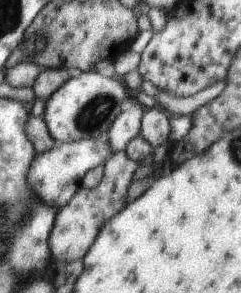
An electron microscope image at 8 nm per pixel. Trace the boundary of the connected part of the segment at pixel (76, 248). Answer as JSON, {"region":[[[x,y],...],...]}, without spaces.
{"region":[[[126,151],[113,153],[104,166],[104,175],[99,184],[92,189],[86,189],[82,186],[73,195],[73,198],[58,210],[48,238],[53,260],[62,263],[82,262],[87,251],[98,237],[102,226],[123,209],[123,204],[127,198],[127,188],[134,180],[133,174],[144,163],[132,161],[126,155]]]}

